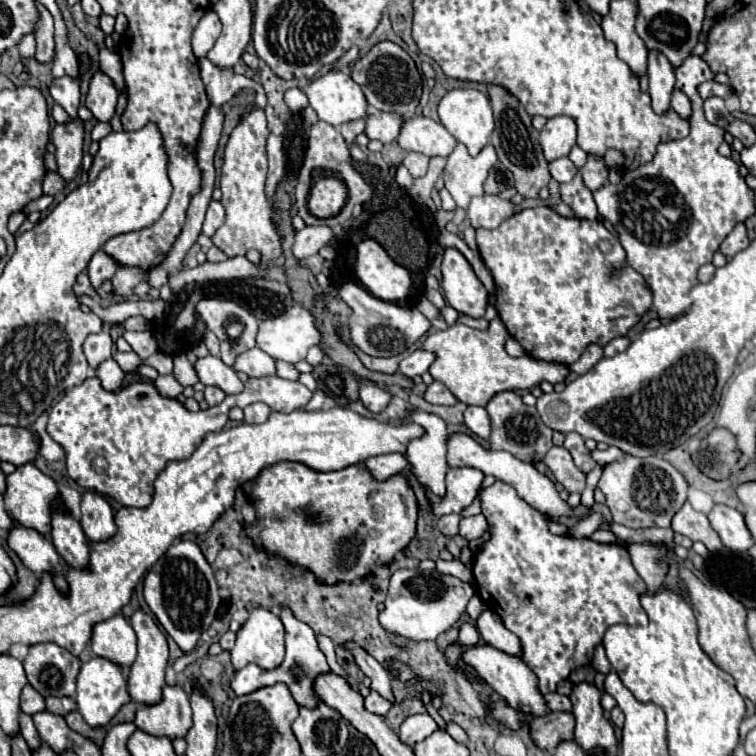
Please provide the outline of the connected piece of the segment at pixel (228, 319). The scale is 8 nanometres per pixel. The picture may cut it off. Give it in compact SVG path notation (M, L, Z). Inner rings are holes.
M202 299L196 305L198 315L206 321L208 329L220 339L222 361L232 367L236 357L256 347L258 321L234 301Z

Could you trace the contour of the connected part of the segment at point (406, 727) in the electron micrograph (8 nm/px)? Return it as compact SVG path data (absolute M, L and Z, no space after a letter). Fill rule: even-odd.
M420 713L420 715L412 715L408 717L400 729L398 729L398 737L404 745L414 747L418 741L424 741L430 733L434 733L438 729L436 721L428 715L428 713Z

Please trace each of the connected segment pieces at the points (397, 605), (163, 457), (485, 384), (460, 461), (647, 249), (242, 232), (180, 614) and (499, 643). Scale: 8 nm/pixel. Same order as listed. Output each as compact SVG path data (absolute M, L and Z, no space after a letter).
M398 569L390 577L390 589L386 597L386 609L380 613L380 625L410 641L420 639L436 639L440 633L450 629L466 611L470 597L474 595L474 587L464 583L452 575L442 575L434 571L420 571L420 569Z
M90 375L82 385L76 385L64 393L64 397L50 409L48 419L48 435L66 451L66 467L68 475L84 489L96 491L100 495L112 497L124 507L148 507L154 495L154 479L166 467L168 461L178 461L190 457L194 447L202 441L206 433L222 431L228 423L228 409L234 405L246 407L250 403L262 401L272 411L292 413L294 409L302 409L312 397L312 391L304 387L300 381L286 381L282 377L264 377L264 379L248 379L244 391L238 395L226 397L220 405L210 407L208 411L192 413L188 411L178 399L162 397L154 383L150 381L136 381L128 387L122 387L114 393L106 393L98 381L98 377Z
M498 317L490 323L494 323L492 329L488 327L484 331L456 323L444 331L428 335L428 339L422 345L422 349L434 351L438 355L436 361L430 365L430 375L436 381L442 381L456 395L458 401L466 405L484 407L496 393L502 391L524 391L540 385L542 381L548 381L552 385L564 383L564 379L570 373L566 365L544 363L532 357L510 357L504 349L508 337L504 323Z
M450 433L448 439L446 439L446 445L448 445L448 453L446 453L446 461L448 461L448 467L474 467L474 469L480 469L484 475L492 475L508 485L512 485L518 495L530 503L538 513L546 515L548 519L560 519L560 517L568 517L568 519L586 519L592 509L578 503L576 507L570 507L558 493L554 481L550 477L546 477L544 473L540 473L532 463L524 463L520 459L516 459L512 453L508 451L494 451L494 449L488 449L484 447L482 443L478 443L474 437L466 435L466 433Z
M688 57L682 67L676 69L676 89L684 91L692 103L694 113L690 121L690 135L680 141L660 143L652 161L626 173L620 183L608 183L594 193L598 213L612 223L614 231L618 231L618 239L626 251L628 265L644 277L648 289L652 291L654 309L660 319L674 319L688 311L692 305L690 289L698 283L698 267L710 263L714 251L718 251L720 243L728 237L734 225L746 221L754 213L754 193L740 177L738 163L718 153L718 145L724 141L724 129L708 123L702 113L702 97L698 95L698 85L710 79L714 79L714 73L710 71L708 63L700 57Z
M254 111L236 125L226 145L222 181L220 181L226 221L214 233L212 241L228 257L244 255L248 249L258 249L262 253L262 259L268 261L268 259L278 259L282 253L280 237L274 229L276 211L272 207L272 201L268 201L264 193L264 181L266 181L266 171L268 171L268 161L266 161L266 137L268 135L270 131L266 127L264 111Z
M178 539L154 563L144 579L144 599L160 625L166 629L166 633L182 649L182 653L194 651L200 635L216 619L216 611L220 605L214 571L194 541Z
M486 609L478 621L478 631L480 631L480 637L484 639L484 643L488 645L494 645L494 649L502 649L504 653L510 653L514 657L522 657L522 645L518 641L518 637L514 633L510 633L500 617L496 613L492 613L490 609Z

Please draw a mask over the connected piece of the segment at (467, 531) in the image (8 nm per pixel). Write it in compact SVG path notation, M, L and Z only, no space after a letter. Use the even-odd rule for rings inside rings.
M474 515L474 517L462 517L460 521L460 535L468 541L478 539L488 527L488 521L484 515Z

